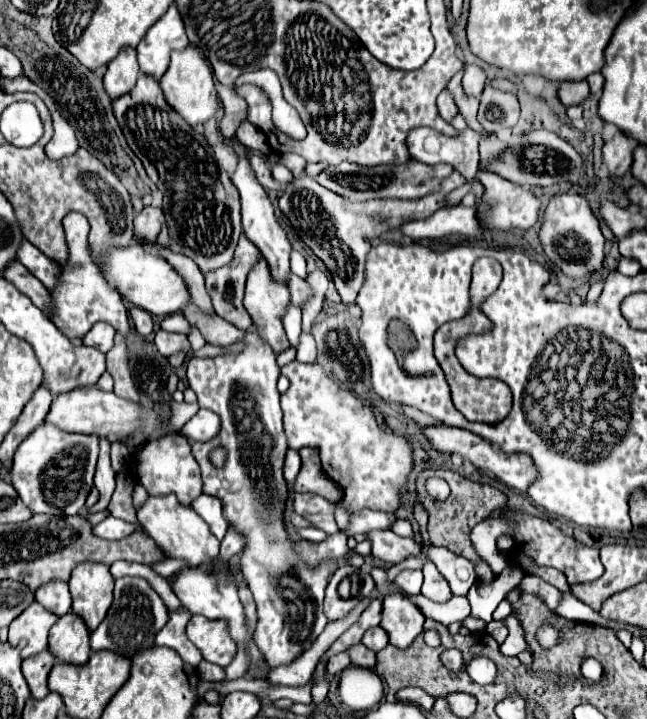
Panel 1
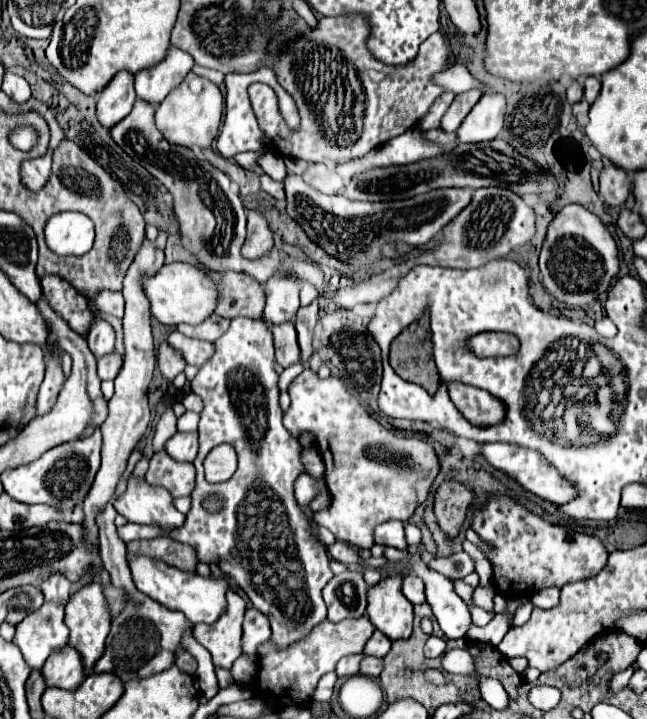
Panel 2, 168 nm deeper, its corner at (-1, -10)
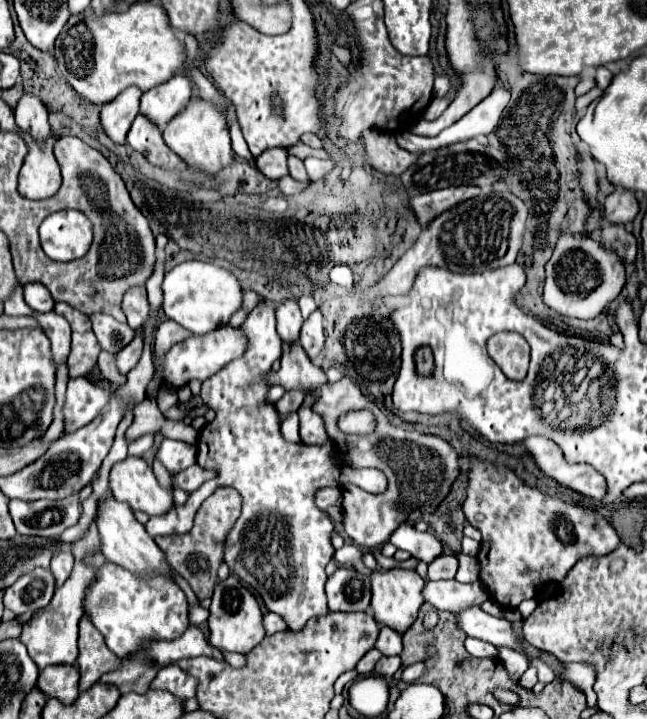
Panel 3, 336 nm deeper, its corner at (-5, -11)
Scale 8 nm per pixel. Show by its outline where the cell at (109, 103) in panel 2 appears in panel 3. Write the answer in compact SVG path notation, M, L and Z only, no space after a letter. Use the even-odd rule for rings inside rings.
M128 87L114 101L102 105L100 125L102 125L104 133L118 145L126 143L126 133L130 131L132 121L138 115L140 95L142 93L138 93L136 87Z

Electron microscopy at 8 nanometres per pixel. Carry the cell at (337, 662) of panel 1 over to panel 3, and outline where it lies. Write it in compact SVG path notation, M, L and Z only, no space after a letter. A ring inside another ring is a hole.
M370 649L370 651L360 659L360 663L356 665L356 671L358 671L360 675L370 675L370 673L374 671L374 665L376 665L376 661L378 661L380 657L382 657L380 651Z

